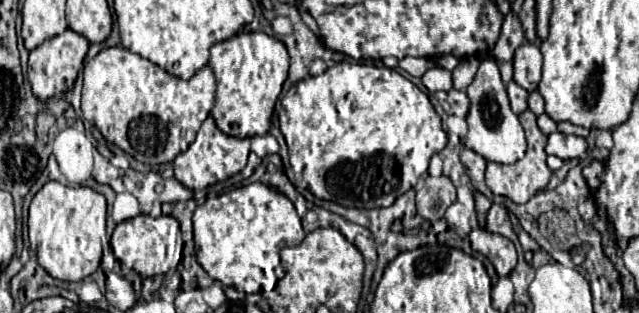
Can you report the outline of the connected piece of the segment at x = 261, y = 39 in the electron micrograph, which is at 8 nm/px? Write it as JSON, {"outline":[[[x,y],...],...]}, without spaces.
{"outline":[[[241,31],[237,35],[233,35],[231,39],[219,41],[211,47],[209,67],[213,69],[213,73],[217,77],[215,107],[211,109],[211,117],[215,119],[217,127],[223,133],[235,135],[235,137],[255,137],[255,135],[267,133],[271,127],[271,115],[273,115],[277,97],[283,89],[283,83],[285,83],[287,71],[289,71],[289,55],[287,55],[283,41],[277,37],[269,37],[263,31],[255,31],[255,33]]]}

